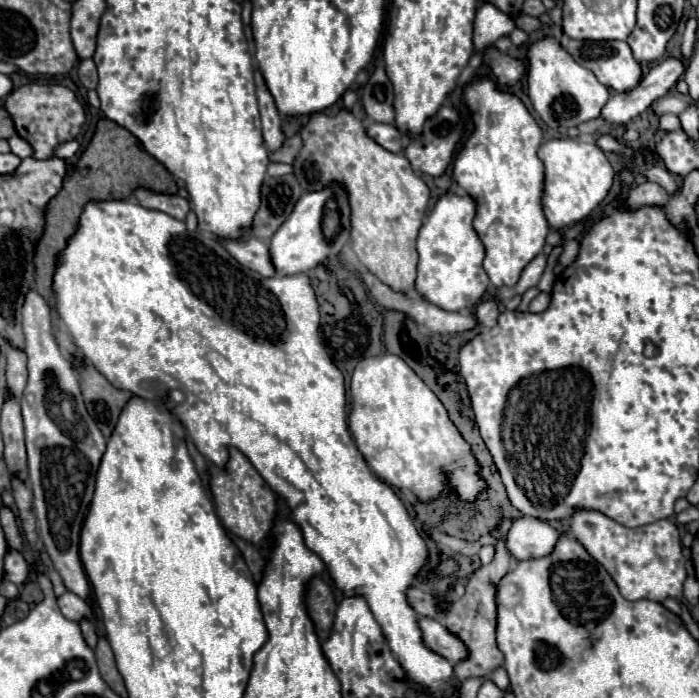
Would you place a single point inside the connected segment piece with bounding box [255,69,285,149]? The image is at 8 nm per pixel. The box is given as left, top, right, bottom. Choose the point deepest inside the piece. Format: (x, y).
(270, 117)

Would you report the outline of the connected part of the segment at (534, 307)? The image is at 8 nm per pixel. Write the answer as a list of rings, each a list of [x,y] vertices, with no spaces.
[[[539,293],[539,295],[529,303],[529,311],[531,311],[531,313],[541,313],[543,309],[547,309],[549,301],[551,301],[549,293]]]

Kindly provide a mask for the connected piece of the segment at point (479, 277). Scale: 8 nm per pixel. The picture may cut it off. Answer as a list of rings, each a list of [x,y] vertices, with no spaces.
[[[447,193],[437,201],[417,237],[419,265],[415,289],[427,303],[445,311],[465,311],[467,307],[473,307],[489,287],[489,277],[481,267],[485,249],[471,225],[473,217],[475,201],[471,197]]]

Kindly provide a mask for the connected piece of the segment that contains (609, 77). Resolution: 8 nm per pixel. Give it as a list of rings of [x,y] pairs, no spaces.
[[[571,39],[565,45],[565,49],[575,57],[575,61],[579,61],[579,65],[593,71],[595,77],[613,91],[619,91],[619,93],[629,91],[641,81],[641,75],[643,75],[641,65],[639,61],[635,61],[627,41],[575,41]]]

